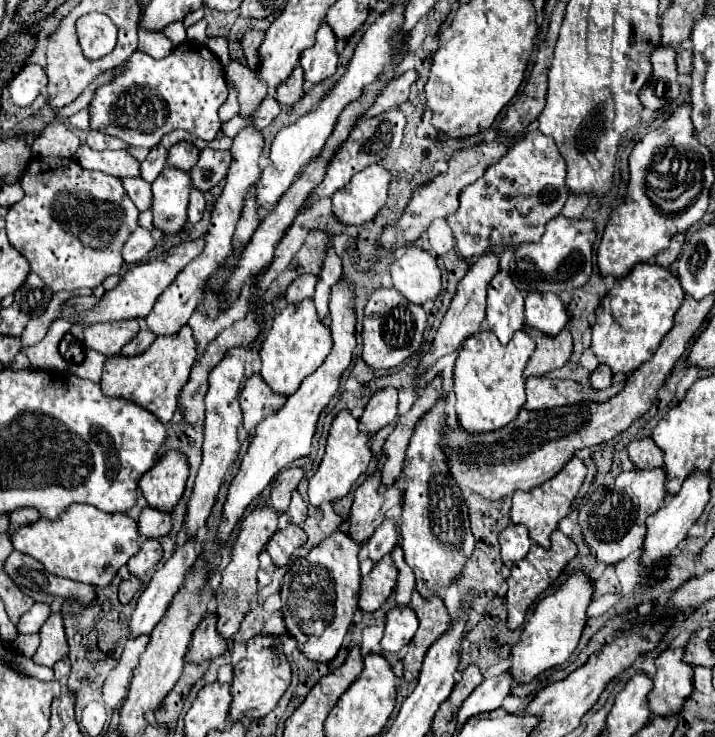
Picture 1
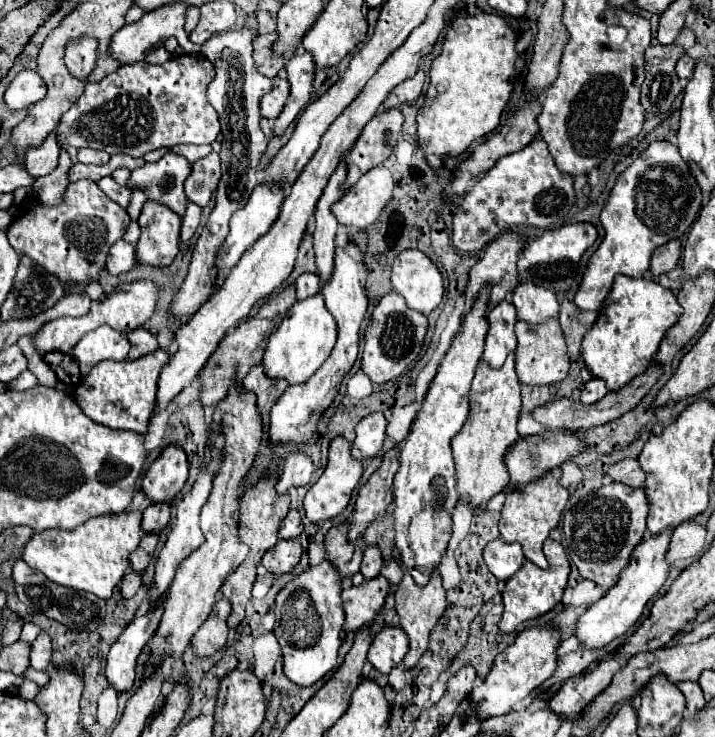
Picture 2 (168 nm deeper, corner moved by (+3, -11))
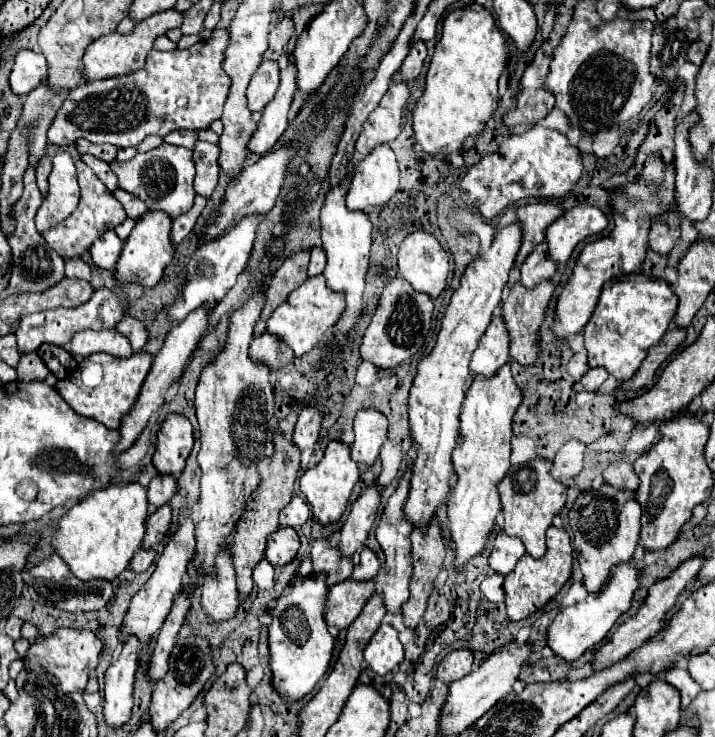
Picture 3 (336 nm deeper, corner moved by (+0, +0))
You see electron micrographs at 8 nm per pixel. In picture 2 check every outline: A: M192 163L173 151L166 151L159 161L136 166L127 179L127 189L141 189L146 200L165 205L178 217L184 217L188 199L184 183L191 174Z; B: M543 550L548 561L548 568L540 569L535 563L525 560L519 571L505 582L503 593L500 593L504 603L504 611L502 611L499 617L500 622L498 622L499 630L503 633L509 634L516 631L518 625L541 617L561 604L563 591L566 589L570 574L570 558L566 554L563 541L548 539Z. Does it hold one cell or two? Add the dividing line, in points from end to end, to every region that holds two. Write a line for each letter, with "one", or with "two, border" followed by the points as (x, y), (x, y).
A: one
B: one

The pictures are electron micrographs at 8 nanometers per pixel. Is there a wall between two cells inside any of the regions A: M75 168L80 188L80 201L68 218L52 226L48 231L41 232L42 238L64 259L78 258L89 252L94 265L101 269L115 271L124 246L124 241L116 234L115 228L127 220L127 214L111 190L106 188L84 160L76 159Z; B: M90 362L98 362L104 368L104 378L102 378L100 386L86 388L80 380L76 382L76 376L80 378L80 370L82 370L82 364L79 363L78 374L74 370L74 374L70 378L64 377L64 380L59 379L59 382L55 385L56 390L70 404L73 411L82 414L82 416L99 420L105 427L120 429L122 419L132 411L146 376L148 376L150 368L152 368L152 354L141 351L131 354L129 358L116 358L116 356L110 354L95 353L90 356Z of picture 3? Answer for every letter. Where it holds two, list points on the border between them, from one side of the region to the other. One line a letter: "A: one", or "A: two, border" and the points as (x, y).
A: two, border (114, 230), (108, 229), (89, 247), (89, 251)
B: one

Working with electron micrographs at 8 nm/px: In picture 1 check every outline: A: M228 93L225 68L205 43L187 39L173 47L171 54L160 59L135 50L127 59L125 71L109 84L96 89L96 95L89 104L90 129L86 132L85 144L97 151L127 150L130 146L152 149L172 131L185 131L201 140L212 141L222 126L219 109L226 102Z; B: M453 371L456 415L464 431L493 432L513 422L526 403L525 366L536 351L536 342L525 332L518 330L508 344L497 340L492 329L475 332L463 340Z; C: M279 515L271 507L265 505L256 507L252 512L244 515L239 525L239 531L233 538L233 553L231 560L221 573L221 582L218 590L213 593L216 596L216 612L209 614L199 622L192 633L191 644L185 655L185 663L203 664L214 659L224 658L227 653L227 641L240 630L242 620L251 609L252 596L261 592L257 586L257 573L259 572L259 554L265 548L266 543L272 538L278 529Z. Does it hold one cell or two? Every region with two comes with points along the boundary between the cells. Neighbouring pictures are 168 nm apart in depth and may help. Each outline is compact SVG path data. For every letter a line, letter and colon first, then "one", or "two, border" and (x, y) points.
A: two, border (90, 129), (116, 135), (129, 146)
B: one
C: two, border (215, 613), (215, 628), (227, 640)

